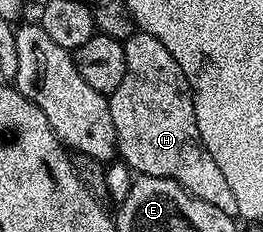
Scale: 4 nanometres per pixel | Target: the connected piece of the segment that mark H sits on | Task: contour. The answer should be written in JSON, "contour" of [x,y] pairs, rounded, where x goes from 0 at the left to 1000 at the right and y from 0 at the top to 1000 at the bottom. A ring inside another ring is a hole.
{"contour":[[[532,129],[479,168],[468,207],[475,332],[460,332],[460,366],[414,414],[430,556],[452,612],[449,681],[502,741],[673,780],[734,849],[795,866],[795,884],[840,901],[840,918],[905,931],[871,780],[856,780],[856,746],[840,746],[757,586],[726,371],[658,228],[643,228],[597,159]]]}

